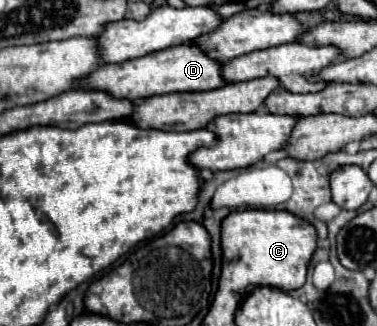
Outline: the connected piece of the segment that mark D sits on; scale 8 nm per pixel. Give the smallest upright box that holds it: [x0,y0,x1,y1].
[86,45,228,97]

